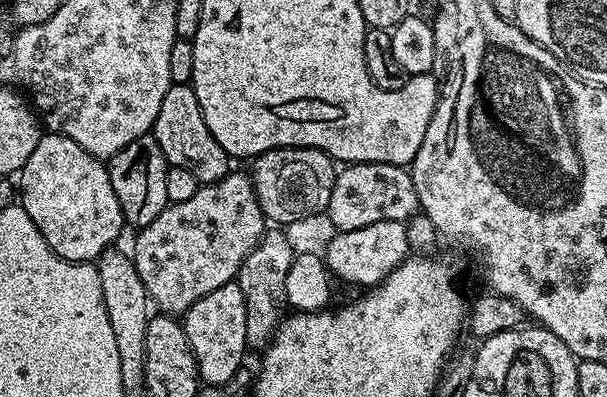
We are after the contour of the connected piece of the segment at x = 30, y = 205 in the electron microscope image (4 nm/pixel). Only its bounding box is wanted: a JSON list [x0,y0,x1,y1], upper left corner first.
[17,135,124,261]

